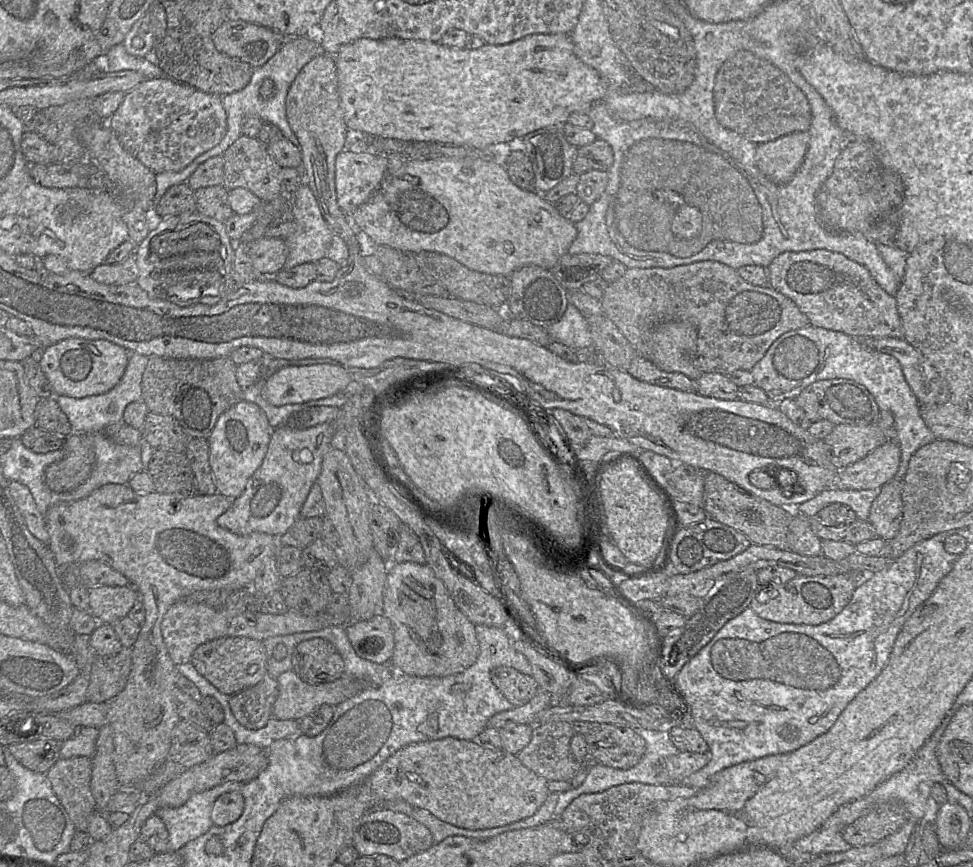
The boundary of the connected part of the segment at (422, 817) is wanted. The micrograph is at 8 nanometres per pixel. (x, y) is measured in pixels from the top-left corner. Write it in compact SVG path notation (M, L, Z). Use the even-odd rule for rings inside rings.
M401 799L384 801L377 808L403 813L423 824L431 832L435 844L442 842L445 838L450 836L487 839L504 832L515 830L515 828L513 828L513 824L478 830L460 828L438 819L426 809L416 807Z

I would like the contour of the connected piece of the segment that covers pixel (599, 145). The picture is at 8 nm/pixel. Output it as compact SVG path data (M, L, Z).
M602 139L578 147L573 163L573 173L581 175L590 170L608 171L614 162L611 146Z

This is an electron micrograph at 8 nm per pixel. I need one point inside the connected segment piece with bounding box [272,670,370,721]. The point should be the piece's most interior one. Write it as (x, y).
(297, 699)

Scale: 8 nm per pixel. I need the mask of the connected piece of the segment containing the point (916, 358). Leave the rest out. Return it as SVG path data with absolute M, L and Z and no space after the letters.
M855 337L863 345L895 357L902 367L908 385L920 405L938 406L950 398L950 389L943 376L906 340L893 337Z

